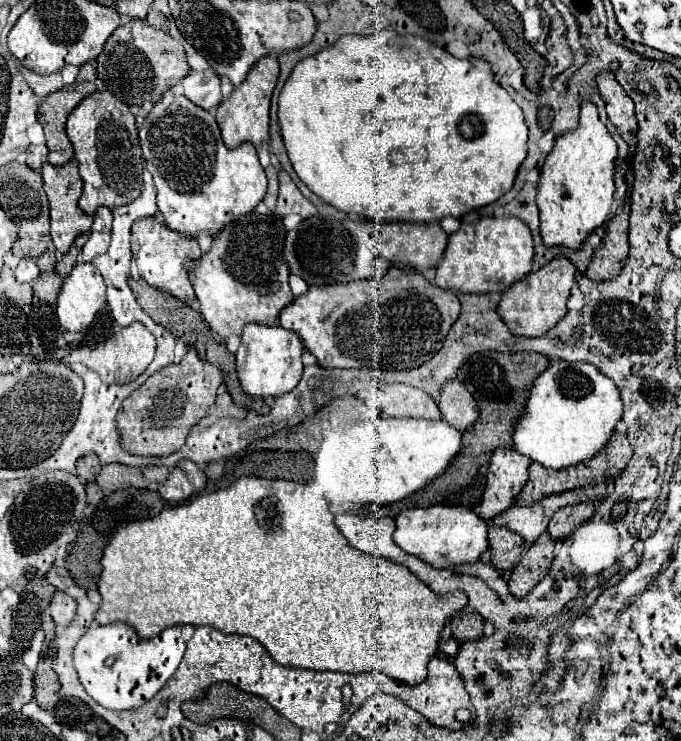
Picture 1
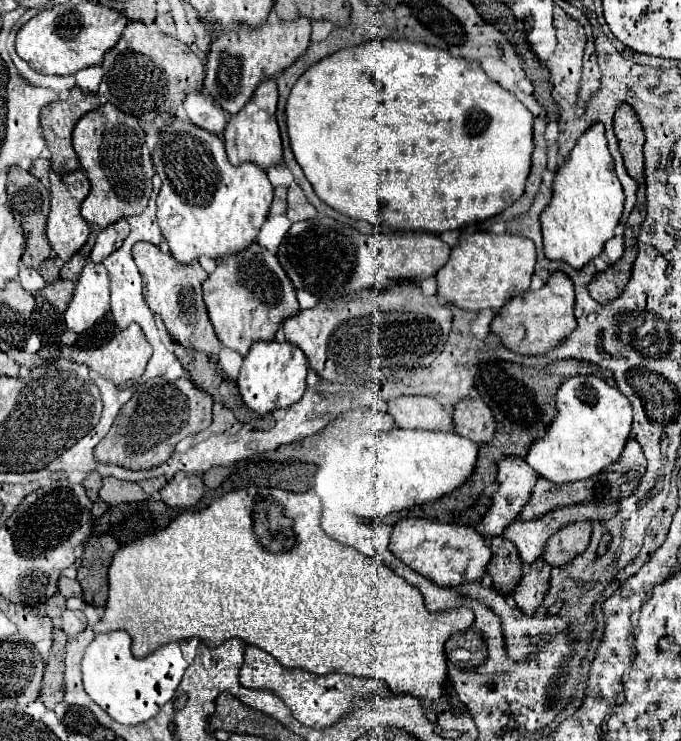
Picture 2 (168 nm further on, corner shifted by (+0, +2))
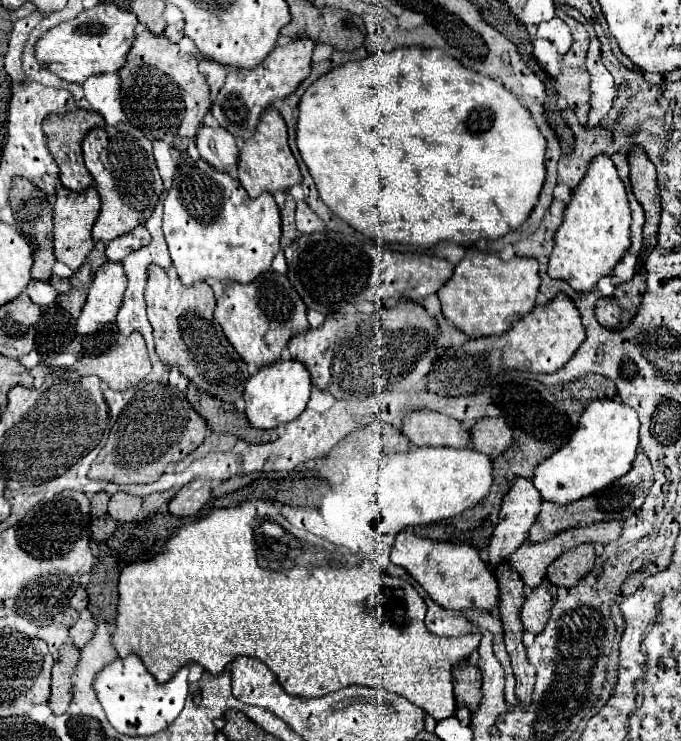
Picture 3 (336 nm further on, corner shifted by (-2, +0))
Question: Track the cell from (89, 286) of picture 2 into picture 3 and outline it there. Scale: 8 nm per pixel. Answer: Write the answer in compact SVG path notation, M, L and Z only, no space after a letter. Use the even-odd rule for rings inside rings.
M106 261L94 275L94 281L88 289L86 303L76 321L76 333L88 335L116 319L120 309L120 299L124 295L126 279L120 263Z

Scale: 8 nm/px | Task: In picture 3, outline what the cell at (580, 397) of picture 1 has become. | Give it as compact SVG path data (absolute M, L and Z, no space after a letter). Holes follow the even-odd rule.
M608 397L590 399L570 441L536 467L532 477L534 487L540 491L542 499L560 505L592 495L630 471L638 447L638 429L640 421L632 407Z

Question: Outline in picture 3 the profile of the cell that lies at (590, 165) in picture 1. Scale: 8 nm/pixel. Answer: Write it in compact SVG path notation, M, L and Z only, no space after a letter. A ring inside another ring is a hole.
M606 153L596 155L578 187L572 191L572 199L564 209L562 223L554 233L554 249L548 261L548 275L564 279L572 289L588 293L596 287L602 275L610 275L616 261L630 247L630 205L626 187L618 179L614 163Z

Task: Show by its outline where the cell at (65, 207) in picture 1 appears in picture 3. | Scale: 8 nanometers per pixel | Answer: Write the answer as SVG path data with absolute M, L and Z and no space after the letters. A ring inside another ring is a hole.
M62 185L56 187L56 203L54 203L54 253L56 259L66 263L72 271L76 271L88 257L88 253L94 249L92 241L92 225L100 211L100 199L94 187L88 187L86 191L72 191Z

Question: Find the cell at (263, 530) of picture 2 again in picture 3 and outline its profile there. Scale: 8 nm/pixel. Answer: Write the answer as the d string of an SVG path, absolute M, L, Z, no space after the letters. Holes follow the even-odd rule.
M254 499L246 501L238 507L228 507L228 509L214 509L208 517L182 525L180 531L166 541L164 551L158 553L154 559L148 561L136 561L130 563L122 569L120 579L118 579L118 615L116 615L116 631L112 633L112 643L118 651L120 657L128 653L136 653L146 669L160 681L168 681L176 669L182 665L196 661L200 663L206 671L210 673L220 673L234 657L238 655L248 655L248 657L258 657L262 659L270 671L276 673L280 685L290 693L298 697L322 697L330 691L338 691L342 687L350 685L368 685L374 689L388 689L394 691L402 697L406 697L410 703L418 705L422 711L432 715L436 721L452 717L456 711L456 697L454 697L454 687L452 687L452 665L464 657L468 657L480 643L480 631L470 631L458 637L440 637L434 635L426 629L424 625L424 601L418 595L418 591L404 579L390 577L386 573L360 573L352 569L352 551L342 549L334 543L328 543L326 539L316 539L316 535L296 529L280 511L280 505L274 501L264 501L264 499Z

